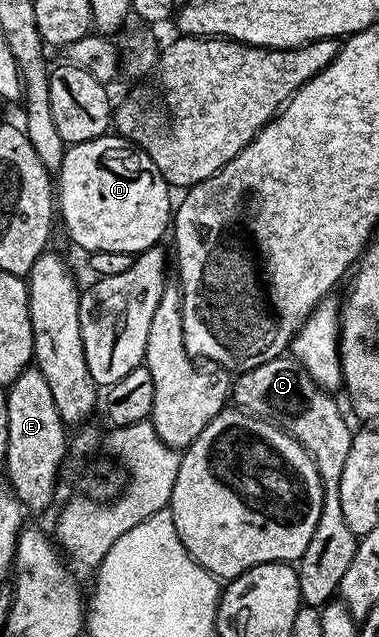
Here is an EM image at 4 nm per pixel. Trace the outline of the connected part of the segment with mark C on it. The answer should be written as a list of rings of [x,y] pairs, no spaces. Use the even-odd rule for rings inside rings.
[[[284,354],[276,360],[265,362],[248,372],[240,372],[233,380],[233,404],[245,412],[258,414],[264,420],[270,420],[278,428],[284,428],[313,458],[317,466],[317,474],[323,483],[323,509],[321,518],[317,518],[317,530],[313,530],[313,538],[309,538],[309,546],[305,546],[305,554],[297,562],[299,574],[299,598],[308,608],[322,609],[323,605],[332,603],[339,591],[341,578],[345,578],[345,570],[349,570],[349,562],[353,562],[353,554],[357,550],[359,540],[349,530],[345,522],[345,514],[341,510],[341,473],[345,470],[345,458],[349,458],[349,446],[353,435],[353,428],[347,425],[339,404],[334,400],[328,389],[319,387],[311,376],[290,355]]]

